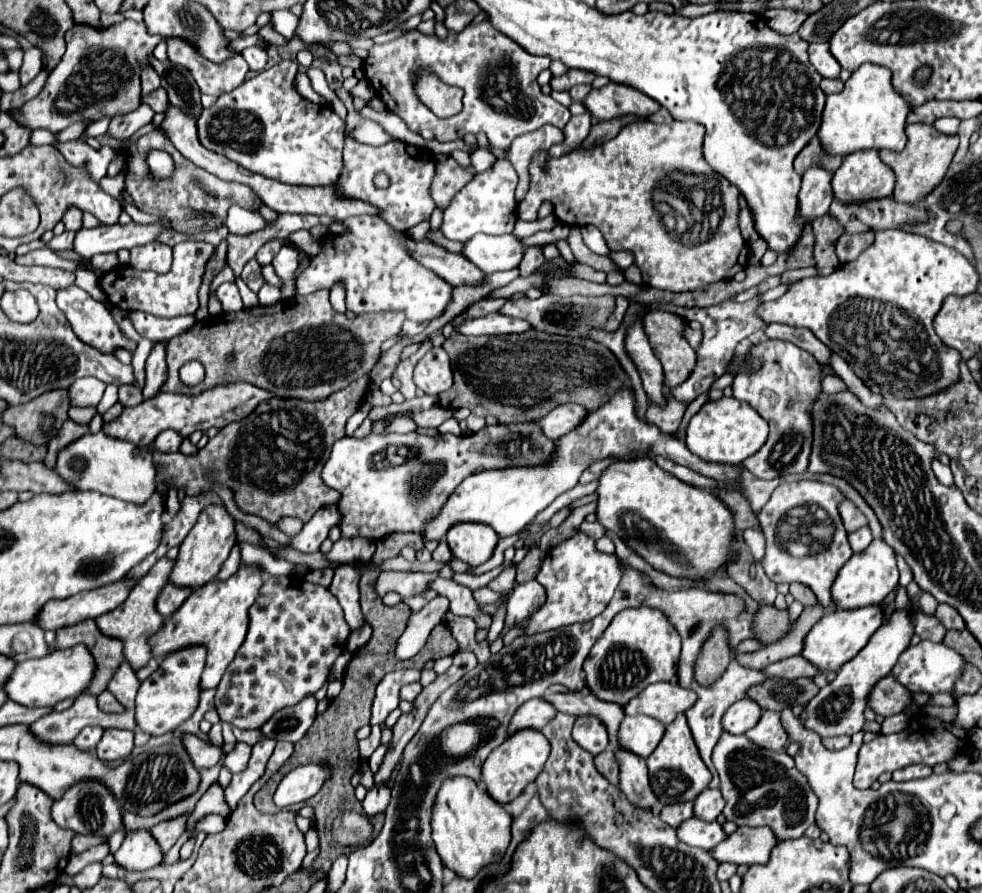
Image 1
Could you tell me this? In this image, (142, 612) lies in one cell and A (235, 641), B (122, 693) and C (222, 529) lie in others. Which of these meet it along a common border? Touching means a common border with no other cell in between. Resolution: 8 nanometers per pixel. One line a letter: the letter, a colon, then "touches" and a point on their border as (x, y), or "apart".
A: touches (150, 636)
B: touches (130, 666)
C: touches (170, 572)

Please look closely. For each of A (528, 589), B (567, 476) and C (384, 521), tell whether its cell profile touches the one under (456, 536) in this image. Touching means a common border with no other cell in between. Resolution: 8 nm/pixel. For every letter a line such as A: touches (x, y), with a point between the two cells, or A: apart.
A: apart
B: touches (473, 523)
C: apart

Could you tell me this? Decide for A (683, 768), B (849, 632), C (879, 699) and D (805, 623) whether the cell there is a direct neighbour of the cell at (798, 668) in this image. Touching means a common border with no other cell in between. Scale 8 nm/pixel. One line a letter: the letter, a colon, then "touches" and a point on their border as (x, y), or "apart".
A: apart
B: touches (811, 662)
C: apart
D: touches (781, 659)

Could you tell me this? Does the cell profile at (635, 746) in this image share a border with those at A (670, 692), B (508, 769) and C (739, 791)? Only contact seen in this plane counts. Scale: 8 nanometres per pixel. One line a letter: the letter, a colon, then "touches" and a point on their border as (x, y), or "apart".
A: touches (648, 716)
B: apart
C: apart

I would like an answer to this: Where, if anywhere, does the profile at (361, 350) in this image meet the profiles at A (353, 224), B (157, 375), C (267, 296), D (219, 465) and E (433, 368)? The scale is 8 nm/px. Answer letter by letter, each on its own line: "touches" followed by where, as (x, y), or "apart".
A: touches (384, 311)
B: touches (166, 366)
C: touches (270, 305)
D: touches (323, 398)
E: apart

